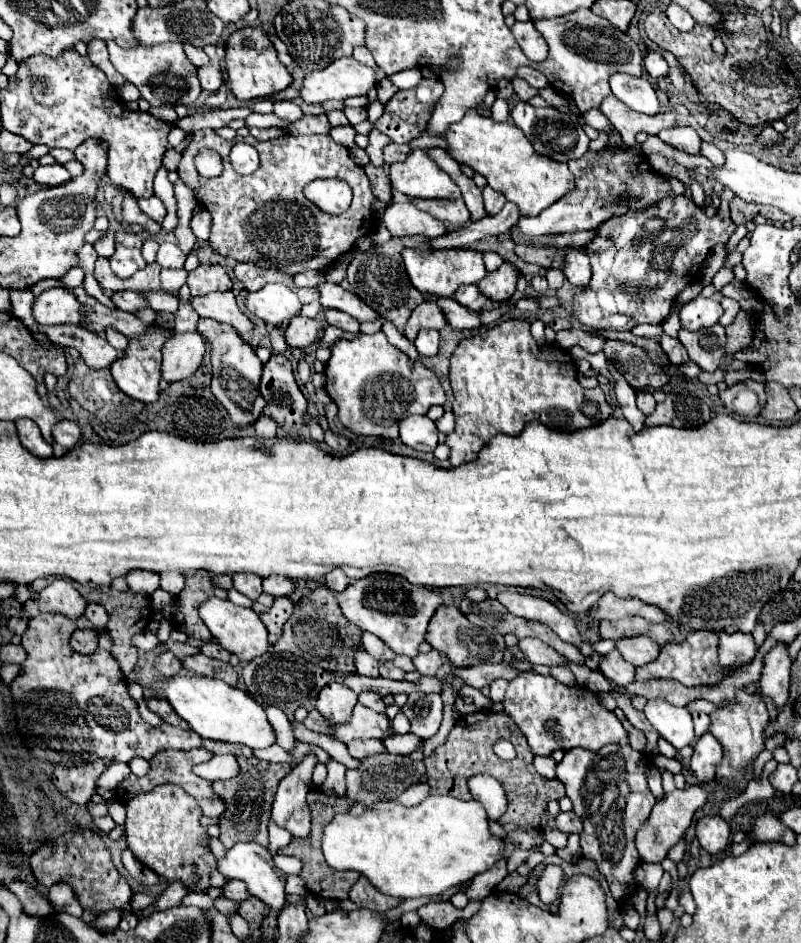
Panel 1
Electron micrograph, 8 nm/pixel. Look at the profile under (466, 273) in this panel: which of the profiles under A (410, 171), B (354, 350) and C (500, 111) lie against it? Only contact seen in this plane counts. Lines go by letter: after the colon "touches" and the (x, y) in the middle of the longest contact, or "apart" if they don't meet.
A: apart
B: apart
C: apart

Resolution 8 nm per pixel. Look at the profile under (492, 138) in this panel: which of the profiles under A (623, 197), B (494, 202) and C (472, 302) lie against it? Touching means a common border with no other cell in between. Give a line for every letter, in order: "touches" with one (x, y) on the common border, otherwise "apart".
A: touches (559, 198)
B: touches (498, 190)
C: apart

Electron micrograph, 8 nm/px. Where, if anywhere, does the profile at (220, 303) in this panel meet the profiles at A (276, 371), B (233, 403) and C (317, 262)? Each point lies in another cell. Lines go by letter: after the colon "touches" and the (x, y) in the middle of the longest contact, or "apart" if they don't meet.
A: apart
B: touches (223, 323)
C: apart

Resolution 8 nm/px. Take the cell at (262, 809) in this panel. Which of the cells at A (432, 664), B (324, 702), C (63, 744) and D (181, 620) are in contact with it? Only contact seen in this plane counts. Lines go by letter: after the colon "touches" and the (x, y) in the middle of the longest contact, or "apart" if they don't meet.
A: apart
B: apart
C: touches (244, 755)
D: apart

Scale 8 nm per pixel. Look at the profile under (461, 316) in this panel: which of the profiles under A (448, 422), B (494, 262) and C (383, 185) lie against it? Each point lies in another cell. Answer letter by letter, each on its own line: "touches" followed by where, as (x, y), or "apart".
A: apart
B: apart
C: apart

